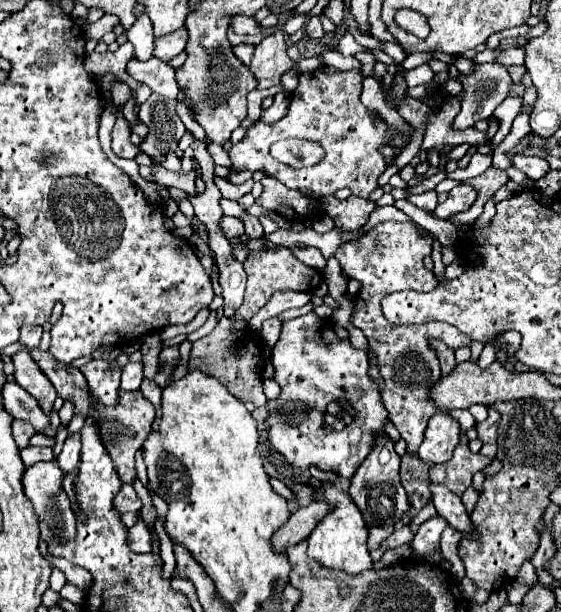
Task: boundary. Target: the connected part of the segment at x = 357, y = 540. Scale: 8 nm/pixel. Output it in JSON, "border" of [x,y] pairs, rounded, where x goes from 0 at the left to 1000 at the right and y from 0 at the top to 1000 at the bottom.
{"border":[[[551,783],[551,796],[558,796],[558,802],[561,802],[558,815],[583,819],[590,825],[590,835],[561,858],[558,871],[551,874],[547,907],[565,913],[579,926],[608,930],[608,933],[619,933],[629,940],[636,940],[651,930],[661,930],[661,910],[658,910],[658,897],[654,897],[654,858],[643,845],[643,835],[629,822],[626,809],[619,802],[601,799],[594,786],[569,789],[565,783]]]}

